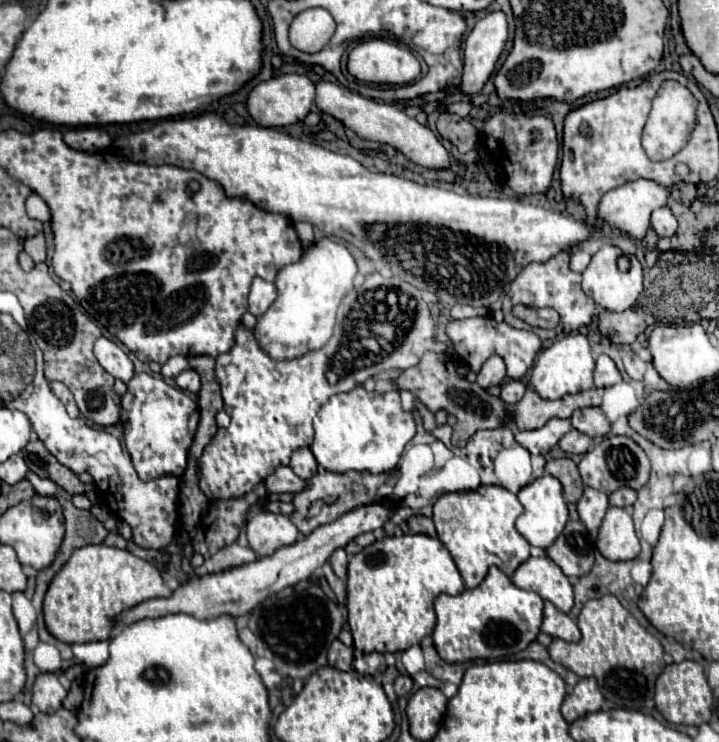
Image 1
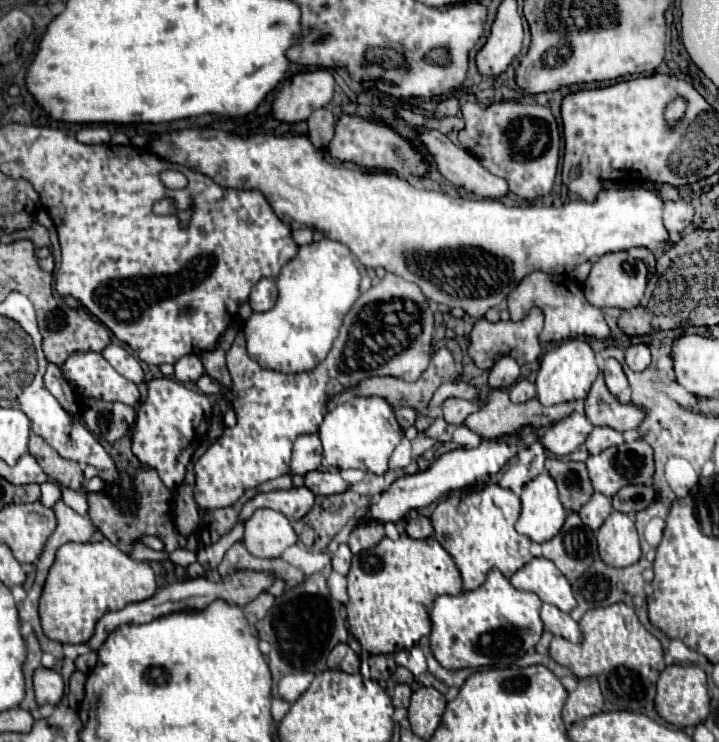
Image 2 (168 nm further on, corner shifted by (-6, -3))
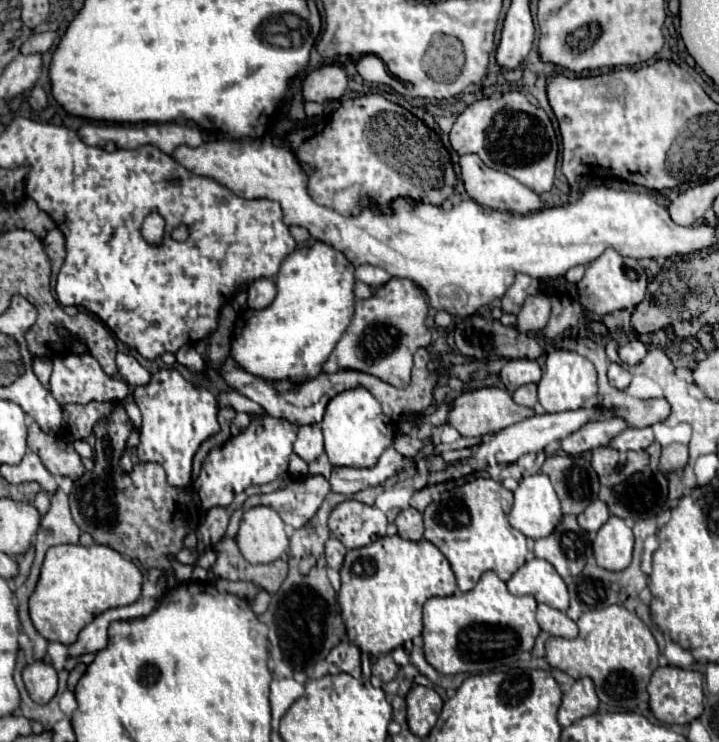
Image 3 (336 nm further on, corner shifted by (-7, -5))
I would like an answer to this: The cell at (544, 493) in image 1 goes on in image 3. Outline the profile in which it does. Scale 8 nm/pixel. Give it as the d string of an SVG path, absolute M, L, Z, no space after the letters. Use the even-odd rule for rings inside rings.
M538 472L520 480L514 490L510 524L528 538L548 536L562 518L560 500L546 474Z

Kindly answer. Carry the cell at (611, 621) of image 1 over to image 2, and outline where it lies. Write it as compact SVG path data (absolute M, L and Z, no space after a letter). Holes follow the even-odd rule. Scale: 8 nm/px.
M623 602L605 608L593 608L585 612L579 626L583 632L583 642L573 644L561 636L555 636L549 646L551 658L561 666L567 666L577 678L597 678L605 700L619 706L621 710L639 712L663 722L653 706L655 684L659 680L659 674L665 670L663 648L661 642L643 628L633 608L625 606Z

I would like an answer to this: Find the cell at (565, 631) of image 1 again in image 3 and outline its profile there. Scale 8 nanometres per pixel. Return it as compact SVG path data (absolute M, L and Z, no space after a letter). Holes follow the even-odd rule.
M538 604L536 610L536 620L544 632L550 636L562 636L562 638L576 638L578 636L578 626L572 622L564 612Z

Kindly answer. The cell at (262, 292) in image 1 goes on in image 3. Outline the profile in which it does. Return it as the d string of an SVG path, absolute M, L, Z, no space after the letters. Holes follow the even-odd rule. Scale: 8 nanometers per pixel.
M258 278L248 286L248 306L254 310L266 308L276 296L276 284L272 278Z

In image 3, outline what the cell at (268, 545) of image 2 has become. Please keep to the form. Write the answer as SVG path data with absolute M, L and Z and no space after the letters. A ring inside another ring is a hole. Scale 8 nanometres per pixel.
M254 506L242 514L236 544L252 564L268 564L288 550L288 534L282 518L268 506Z

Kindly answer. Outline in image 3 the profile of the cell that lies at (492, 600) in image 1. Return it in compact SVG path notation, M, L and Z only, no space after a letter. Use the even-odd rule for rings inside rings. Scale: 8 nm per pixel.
M484 572L470 592L452 594L446 598L430 598L424 604L424 656L428 658L428 664L434 670L440 670L440 674L508 670L508 664L516 662L522 652L532 650L538 632L540 626L536 622L536 600L528 596L510 594L506 582L502 582L496 572Z

